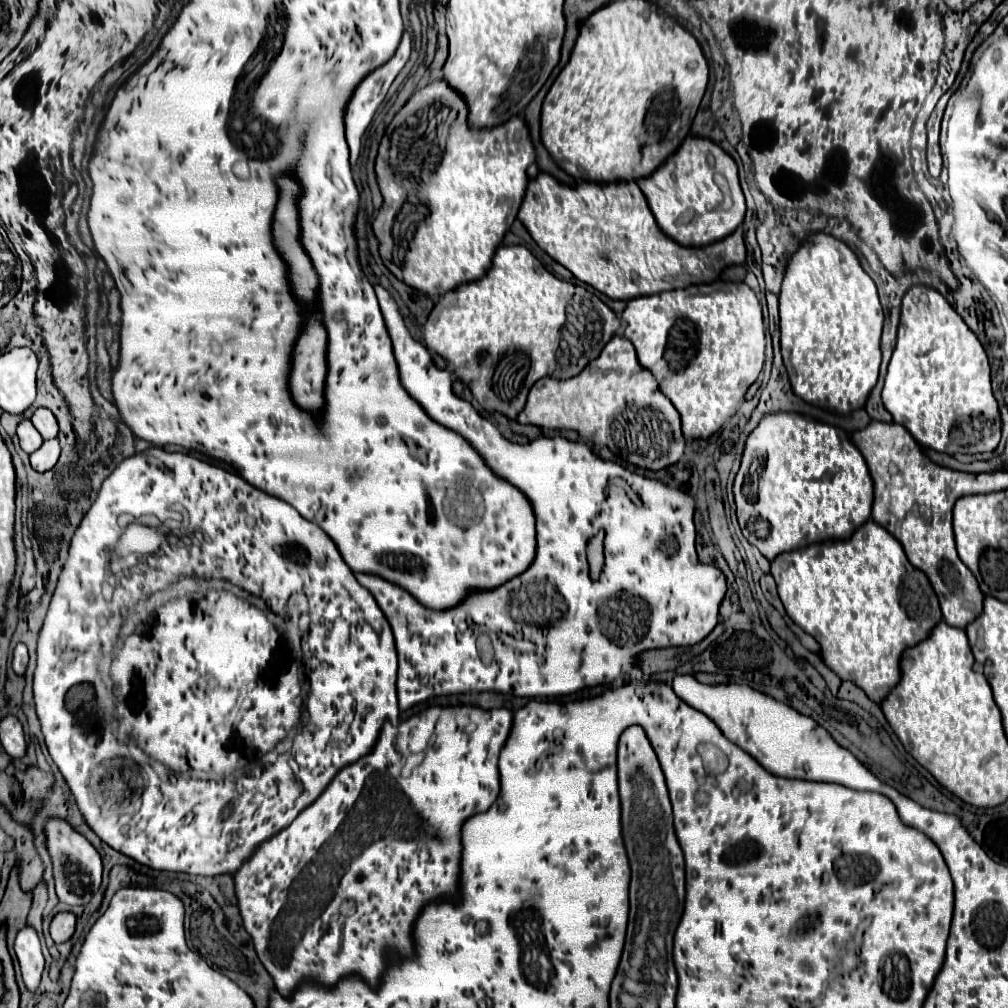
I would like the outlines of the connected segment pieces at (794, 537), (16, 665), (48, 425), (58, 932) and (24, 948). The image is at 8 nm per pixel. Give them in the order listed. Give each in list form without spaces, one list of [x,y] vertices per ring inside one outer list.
[[[777,412],[777,414],[771,414],[771,416],[763,418],[759,422],[759,426],[749,434],[747,444],[745,444],[745,452],[743,452],[743,460],[741,460],[741,468],[739,468],[737,478],[735,478],[733,492],[735,492],[737,520],[739,520],[743,536],[749,540],[749,544],[757,546],[759,552],[767,560],[773,560],[775,556],[779,556],[783,552],[791,552],[791,550],[797,550],[797,548],[803,548],[803,546],[809,546],[809,544],[815,544],[815,542],[845,540],[845,538],[849,538],[855,532],[855,528],[863,526],[869,520],[869,516],[871,516],[871,504],[873,504],[873,482],[871,482],[869,470],[867,470],[867,464],[865,464],[861,452],[855,448],[855,444],[847,438],[847,434],[841,428],[817,422],[817,420],[801,416],[801,414],[791,414],[791,412]]]
[[[17,644],[15,652],[13,652],[13,670],[17,674],[25,674],[25,668],[27,668],[27,660],[29,660],[29,654],[27,654],[27,646],[25,644]]]
[[[37,408],[31,416],[31,422],[35,424],[35,428],[39,430],[39,434],[43,438],[53,438],[57,436],[59,428],[57,428],[57,420],[53,416],[53,412],[49,408]]]
[[[59,912],[51,922],[51,938],[61,944],[67,942],[75,932],[75,914],[71,912]]]
[[[23,926],[15,938],[15,952],[21,964],[21,974],[25,986],[33,992],[39,986],[43,972],[43,954],[37,930],[33,926]]]

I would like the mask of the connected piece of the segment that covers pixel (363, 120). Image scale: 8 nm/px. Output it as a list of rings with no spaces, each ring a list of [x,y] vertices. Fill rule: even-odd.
[[[405,32],[405,34],[403,34],[403,40],[401,40],[401,44],[399,44],[399,48],[397,48],[397,52],[395,52],[395,56],[393,56],[387,64],[383,64],[381,68],[373,70],[373,72],[355,88],[355,92],[353,92],[351,100],[349,100],[349,106],[347,106],[347,114],[345,114],[345,132],[347,132],[347,142],[349,142],[351,162],[353,162],[353,164],[357,162],[357,156],[359,156],[359,150],[361,150],[361,136],[363,136],[363,132],[367,130],[367,126],[369,126],[369,122],[371,122],[375,110],[377,110],[379,104],[383,102],[383,98],[385,98],[385,94],[387,94],[391,82],[395,80],[395,76],[399,74],[399,70],[401,70],[401,68],[405,66],[405,62],[409,60],[409,52],[411,52],[411,38],[409,38],[409,34]]]

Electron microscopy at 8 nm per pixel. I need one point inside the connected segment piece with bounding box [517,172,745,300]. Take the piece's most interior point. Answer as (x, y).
(605, 235)

